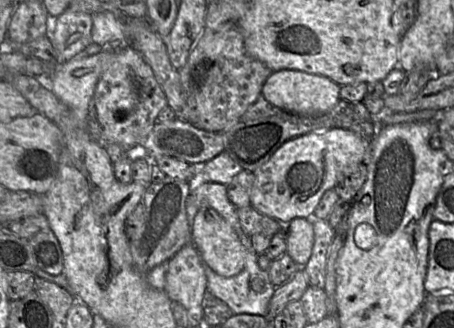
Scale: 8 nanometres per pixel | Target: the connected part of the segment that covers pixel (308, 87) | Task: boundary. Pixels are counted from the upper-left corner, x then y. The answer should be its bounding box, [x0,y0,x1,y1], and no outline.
[262,69,340,116]

